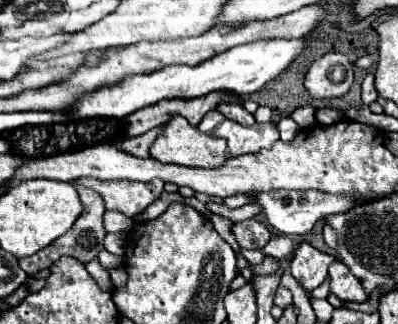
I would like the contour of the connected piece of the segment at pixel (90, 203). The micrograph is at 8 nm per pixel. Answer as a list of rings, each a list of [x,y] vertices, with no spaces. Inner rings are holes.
[[[77,186],[77,192],[81,196],[81,202],[85,206],[85,212],[77,218],[77,224],[73,224],[73,228],[61,236],[61,240],[55,240],[53,244],[49,244],[49,248],[45,248],[45,252],[39,252],[37,256],[29,256],[29,258],[21,258],[19,260],[19,266],[29,274],[33,276],[35,272],[43,270],[43,268],[49,268],[55,260],[59,260],[61,256],[73,256],[81,262],[89,262],[93,258],[97,258],[99,250],[103,248],[103,238],[105,238],[105,228],[103,228],[103,214],[105,214],[105,202],[103,198],[91,190],[91,188],[85,188],[85,186]]]

